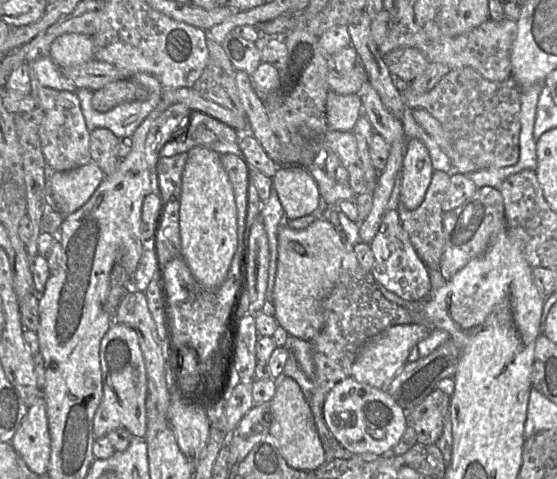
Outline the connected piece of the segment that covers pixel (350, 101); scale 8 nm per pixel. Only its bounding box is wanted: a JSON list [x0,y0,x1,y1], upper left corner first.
[326,91,362,132]

